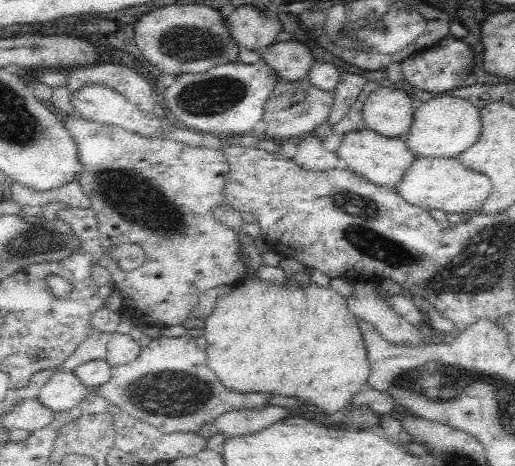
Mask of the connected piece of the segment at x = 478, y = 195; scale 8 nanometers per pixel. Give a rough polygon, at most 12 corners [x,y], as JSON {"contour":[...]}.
{"contour":[[417,157],[394,187],[427,210],[470,215],[492,193],[459,157]]}

